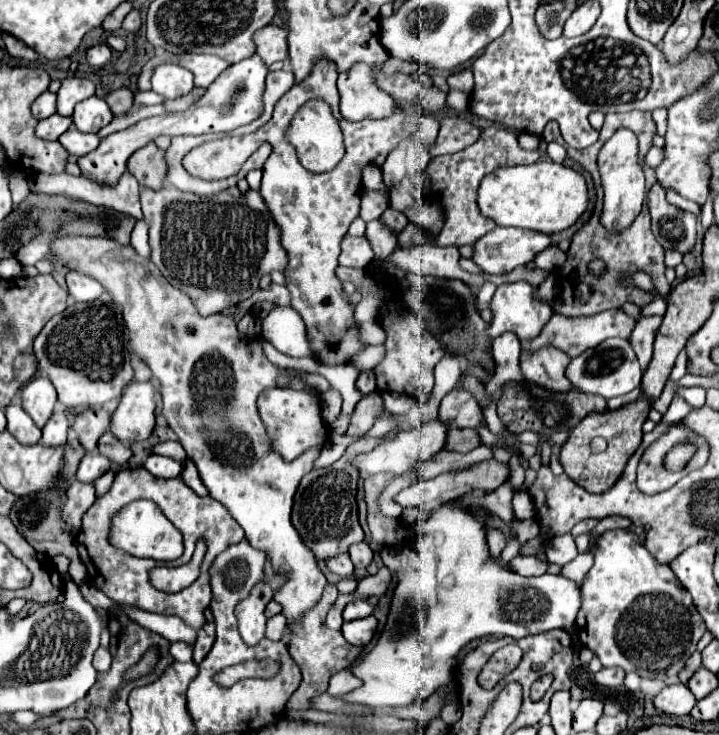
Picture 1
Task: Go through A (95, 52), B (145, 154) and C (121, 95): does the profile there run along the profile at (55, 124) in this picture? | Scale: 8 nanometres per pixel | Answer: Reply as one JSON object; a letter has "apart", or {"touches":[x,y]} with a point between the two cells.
{"A":"apart","B":"apart","C":"apart"}

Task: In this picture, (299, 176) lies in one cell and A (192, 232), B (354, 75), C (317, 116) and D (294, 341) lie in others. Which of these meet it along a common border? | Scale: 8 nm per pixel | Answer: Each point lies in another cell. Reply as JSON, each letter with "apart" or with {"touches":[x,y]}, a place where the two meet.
{"A":{"touches":[279,228]},"B":{"touches":[360,120]},"C":{"touches":[294,146]},"D":{"touches":[305,328]}}

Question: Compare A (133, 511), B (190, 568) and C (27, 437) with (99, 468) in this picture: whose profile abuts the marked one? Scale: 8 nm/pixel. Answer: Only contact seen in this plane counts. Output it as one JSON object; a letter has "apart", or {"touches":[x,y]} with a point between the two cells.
{"A":"apart","B":"apart","C":"apart"}

